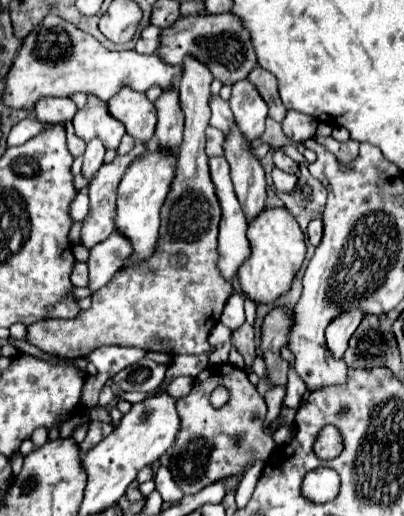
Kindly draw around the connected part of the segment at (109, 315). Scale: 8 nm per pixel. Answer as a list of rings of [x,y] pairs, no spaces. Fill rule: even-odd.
[[[186,56],[182,60],[182,76],[178,82],[180,100],[176,92],[176,84],[168,90],[162,90],[160,98],[156,100],[158,108],[158,124],[154,142],[162,148],[178,148],[178,166],[176,166],[176,178],[172,184],[172,190],[162,206],[162,224],[160,234],[156,242],[156,252],[144,264],[136,264],[130,268],[122,268],[112,276],[112,280],[100,288],[100,292],[92,294],[92,308],[82,310],[76,318],[70,320],[44,320],[28,326],[26,340],[34,346],[38,346],[44,352],[58,354],[64,358],[84,358],[94,348],[114,344],[114,346],[134,346],[144,348],[146,352],[164,352],[168,356],[176,354],[202,354],[210,350],[208,334],[212,330],[212,314],[214,324],[218,324],[222,308],[226,300],[232,296],[232,284],[220,276],[220,270],[216,268],[216,240],[218,240],[218,222],[220,222],[220,204],[214,194],[214,184],[210,180],[208,172],[208,156],[204,152],[204,130],[210,120],[210,84],[214,76],[208,72],[208,66],[200,64],[194,56]]]

